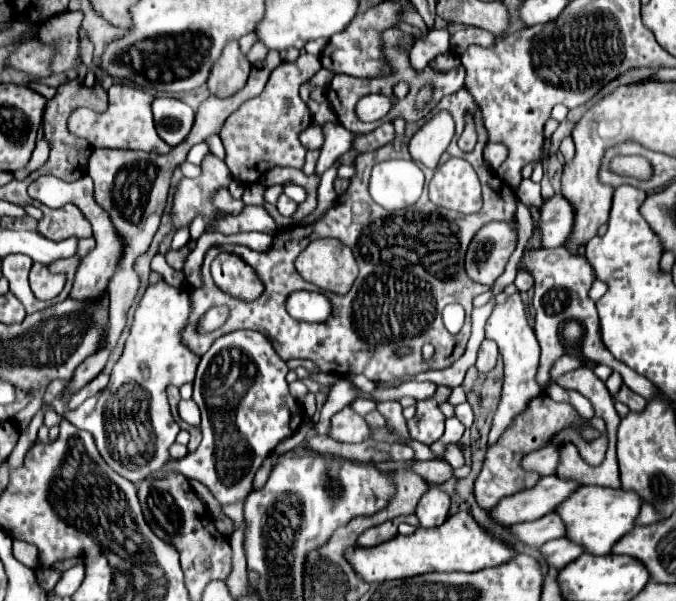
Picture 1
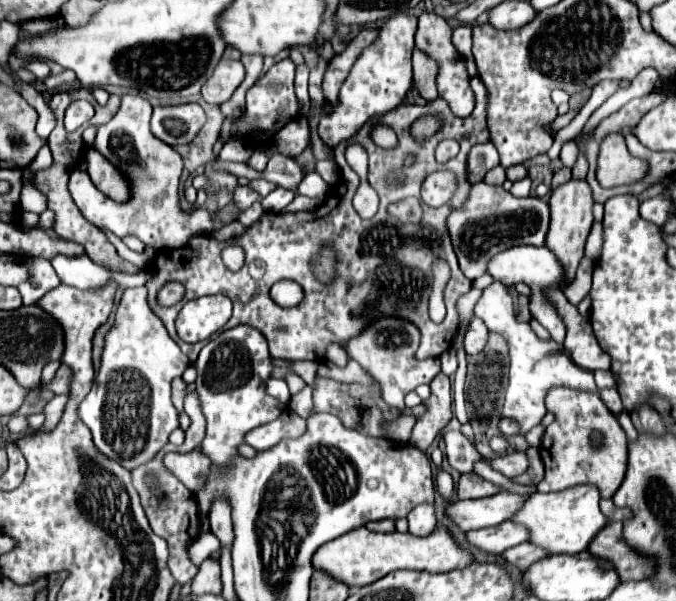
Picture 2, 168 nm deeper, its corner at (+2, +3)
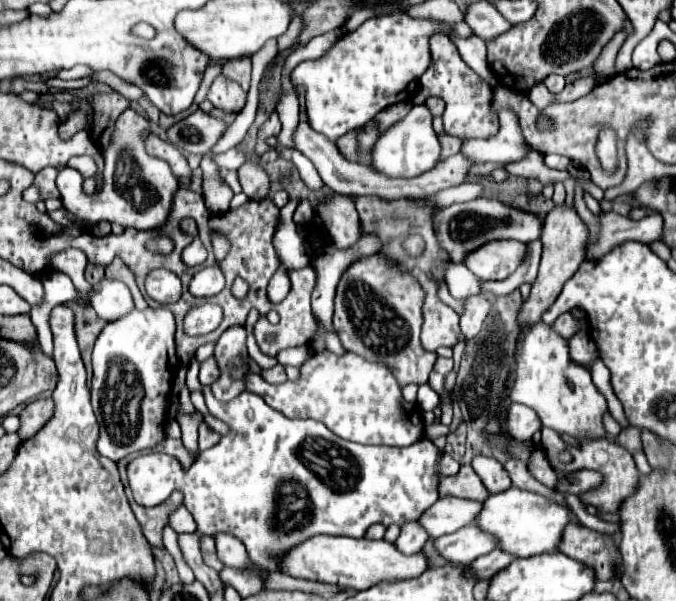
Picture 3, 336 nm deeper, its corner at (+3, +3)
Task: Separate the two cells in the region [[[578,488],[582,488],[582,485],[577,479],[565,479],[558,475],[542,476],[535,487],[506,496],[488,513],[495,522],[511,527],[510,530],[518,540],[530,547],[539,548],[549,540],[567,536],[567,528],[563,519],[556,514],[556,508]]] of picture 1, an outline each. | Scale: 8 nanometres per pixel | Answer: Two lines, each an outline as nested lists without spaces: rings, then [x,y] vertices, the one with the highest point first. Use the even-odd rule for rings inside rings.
[[[558,475],[542,476],[535,487],[506,496],[488,513],[495,522],[509,527],[538,520],[556,511],[578,488],[582,488],[582,485],[577,479],[565,479]]]
[[[553,511],[538,520],[511,525],[513,535],[530,547],[541,547],[549,540],[567,536],[567,528],[563,519]]]

